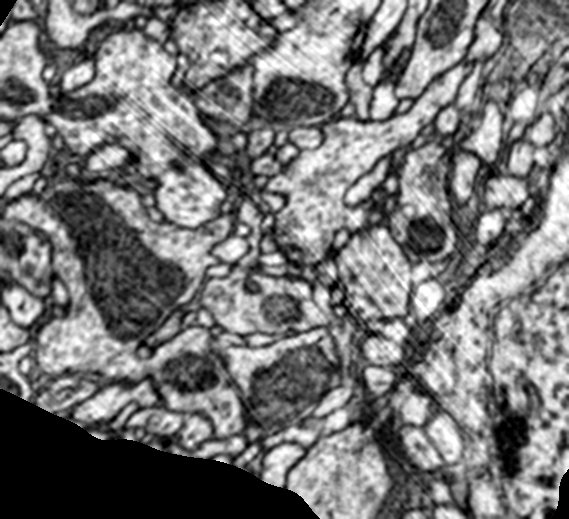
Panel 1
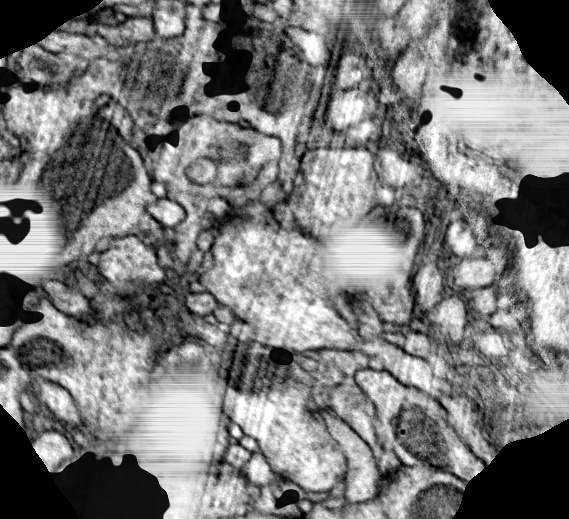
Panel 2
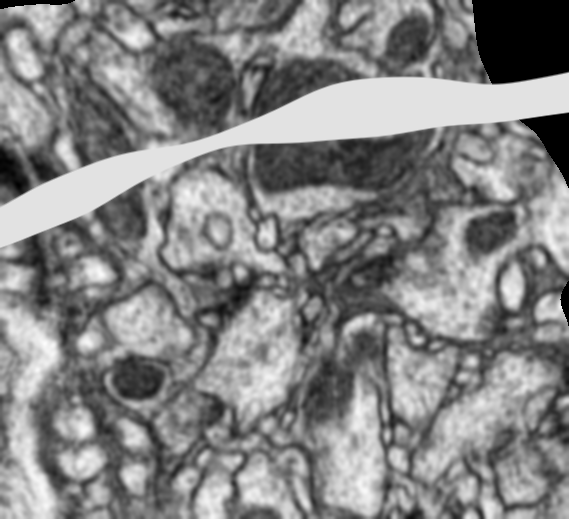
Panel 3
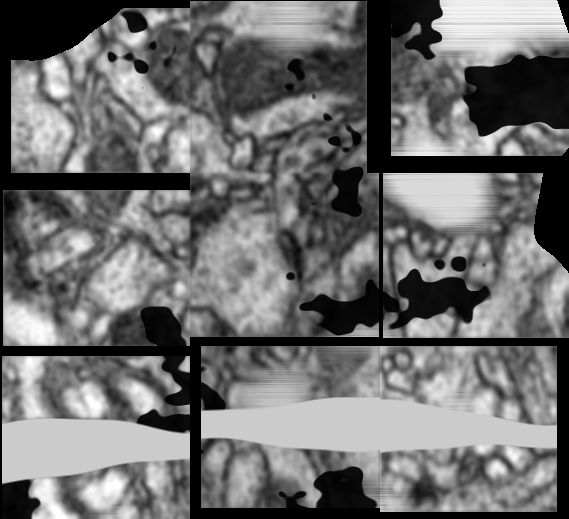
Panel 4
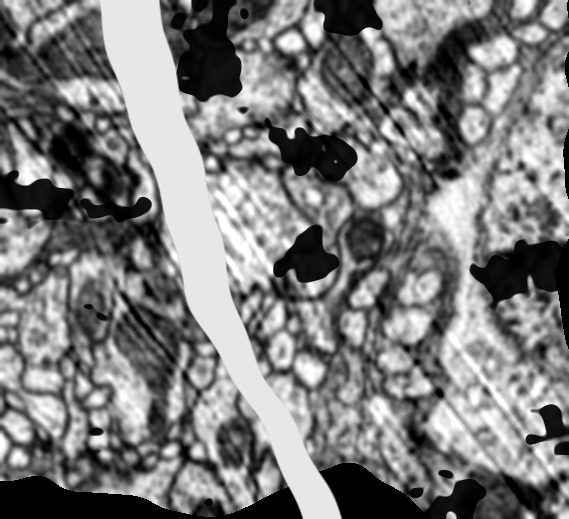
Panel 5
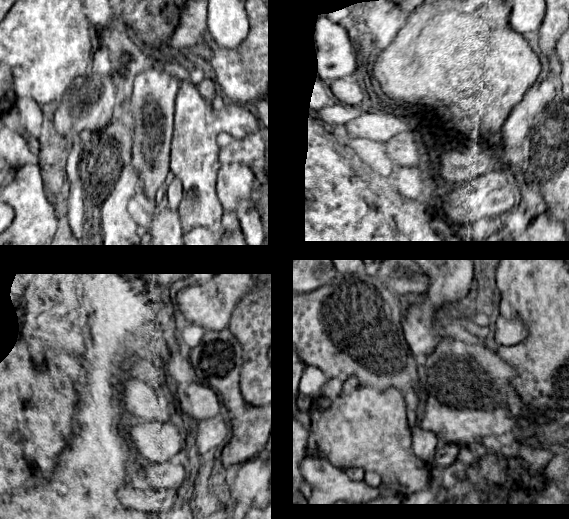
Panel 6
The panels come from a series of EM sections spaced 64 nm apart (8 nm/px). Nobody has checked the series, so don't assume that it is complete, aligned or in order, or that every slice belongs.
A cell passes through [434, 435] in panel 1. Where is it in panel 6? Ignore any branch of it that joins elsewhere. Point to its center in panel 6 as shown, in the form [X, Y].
[371, 152]

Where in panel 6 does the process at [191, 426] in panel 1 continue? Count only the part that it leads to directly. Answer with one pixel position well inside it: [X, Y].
[307, 272]

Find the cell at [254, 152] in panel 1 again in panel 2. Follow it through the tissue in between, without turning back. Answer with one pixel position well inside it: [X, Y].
[211, 334]

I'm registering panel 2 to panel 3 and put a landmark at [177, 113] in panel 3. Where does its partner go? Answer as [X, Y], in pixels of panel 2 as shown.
[182, 88]

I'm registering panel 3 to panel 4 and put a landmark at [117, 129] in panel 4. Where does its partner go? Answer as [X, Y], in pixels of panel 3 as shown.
[107, 128]

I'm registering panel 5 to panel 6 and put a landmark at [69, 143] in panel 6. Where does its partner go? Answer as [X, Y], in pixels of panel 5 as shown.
[186, 338]

